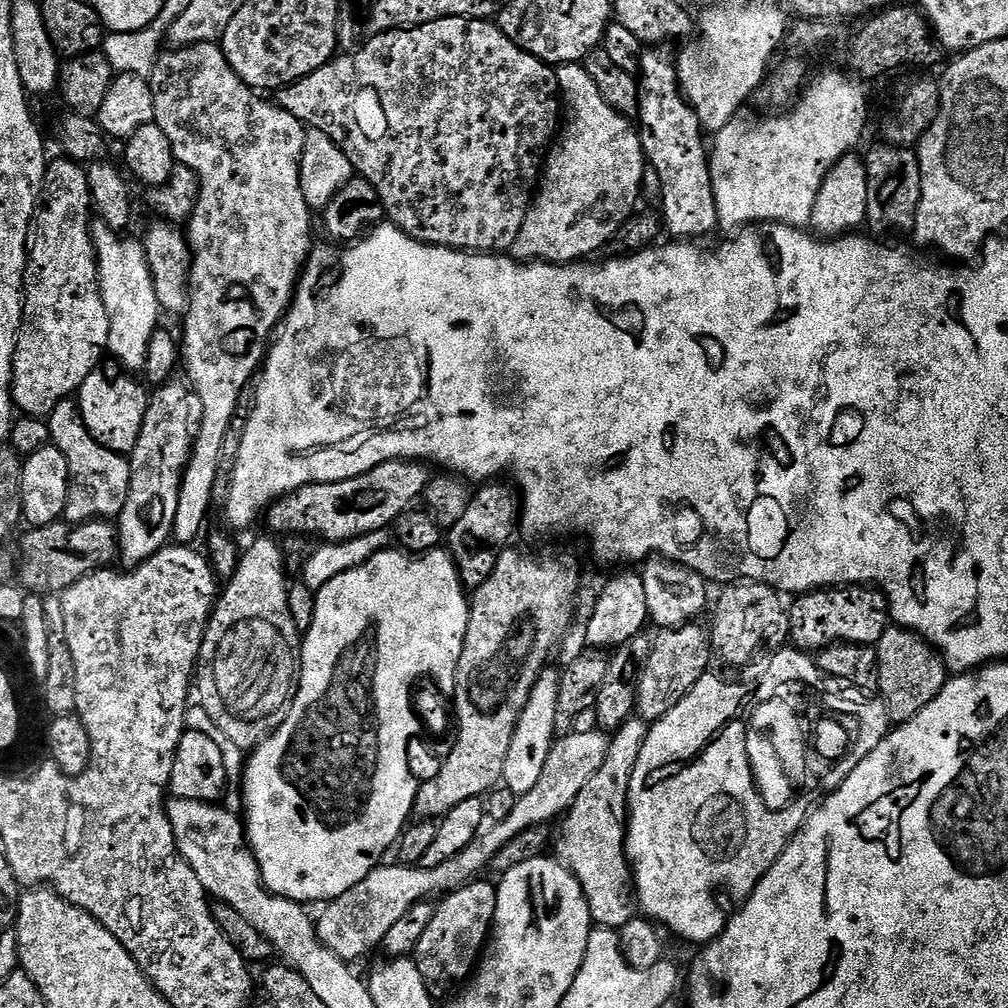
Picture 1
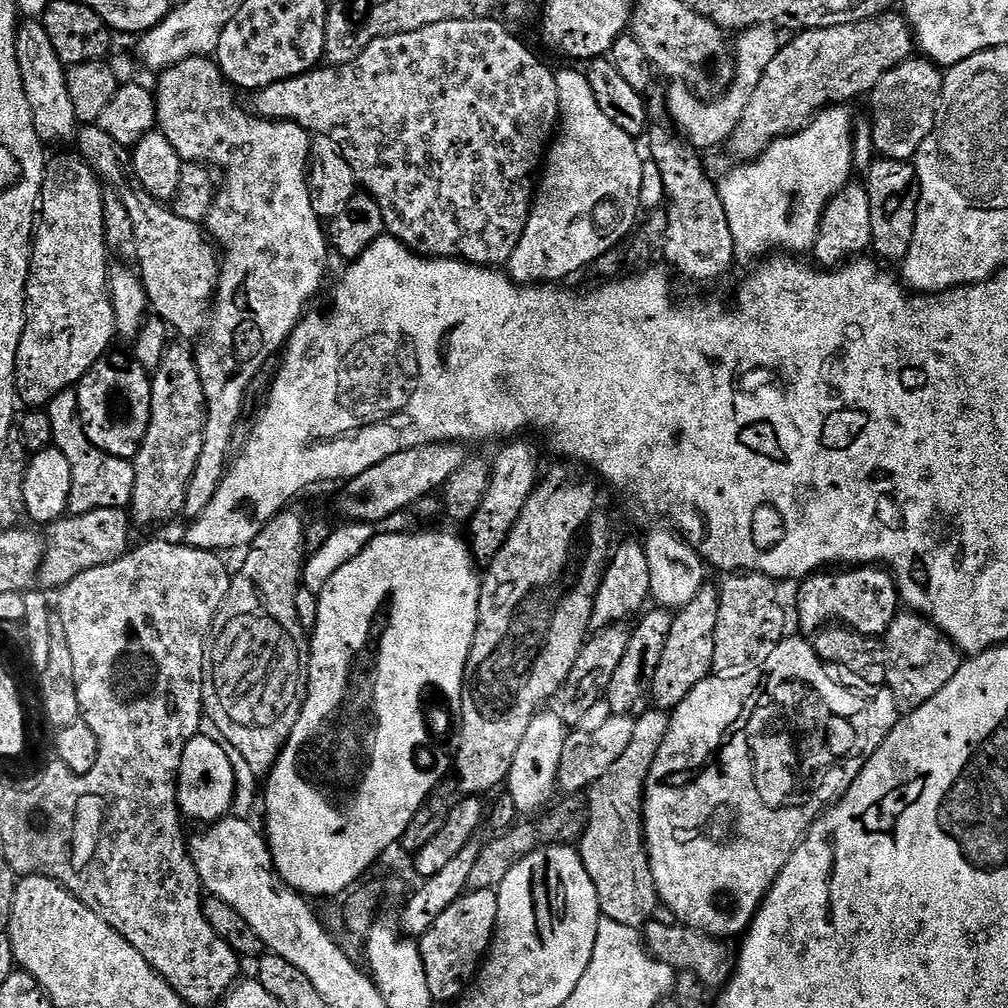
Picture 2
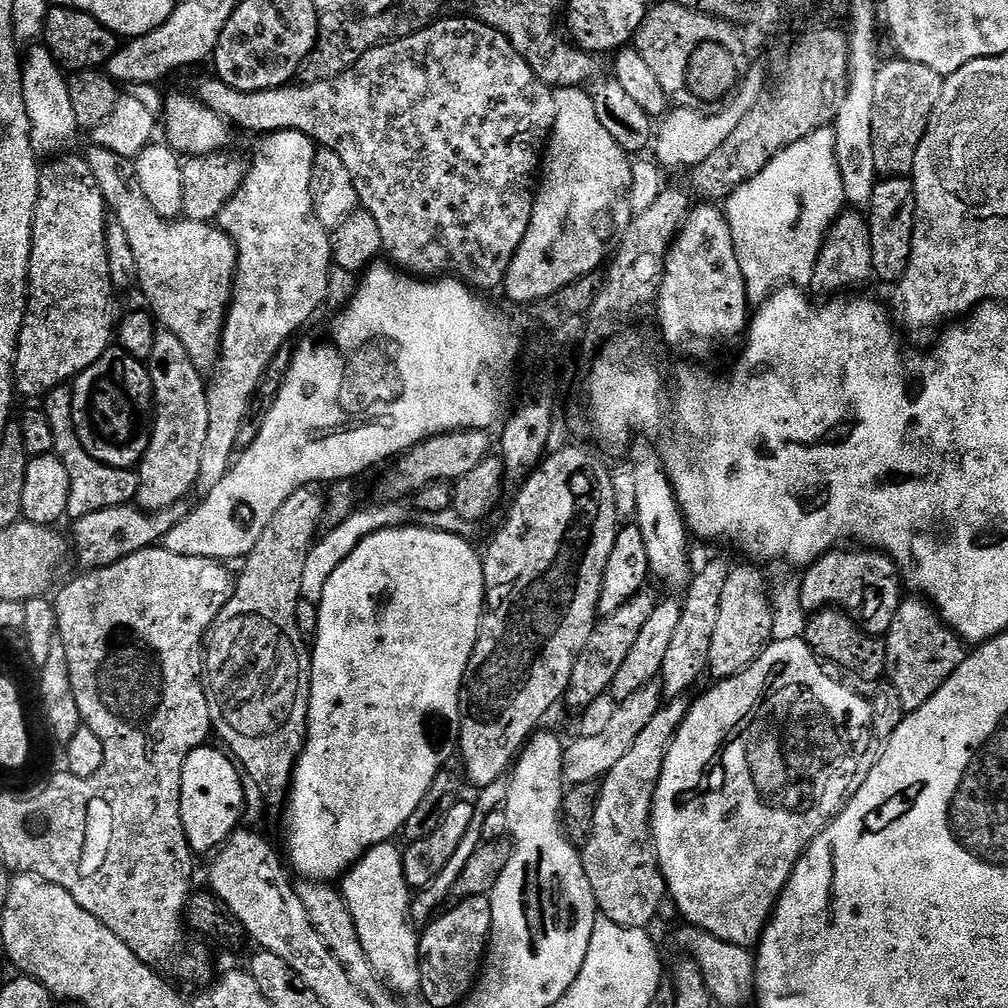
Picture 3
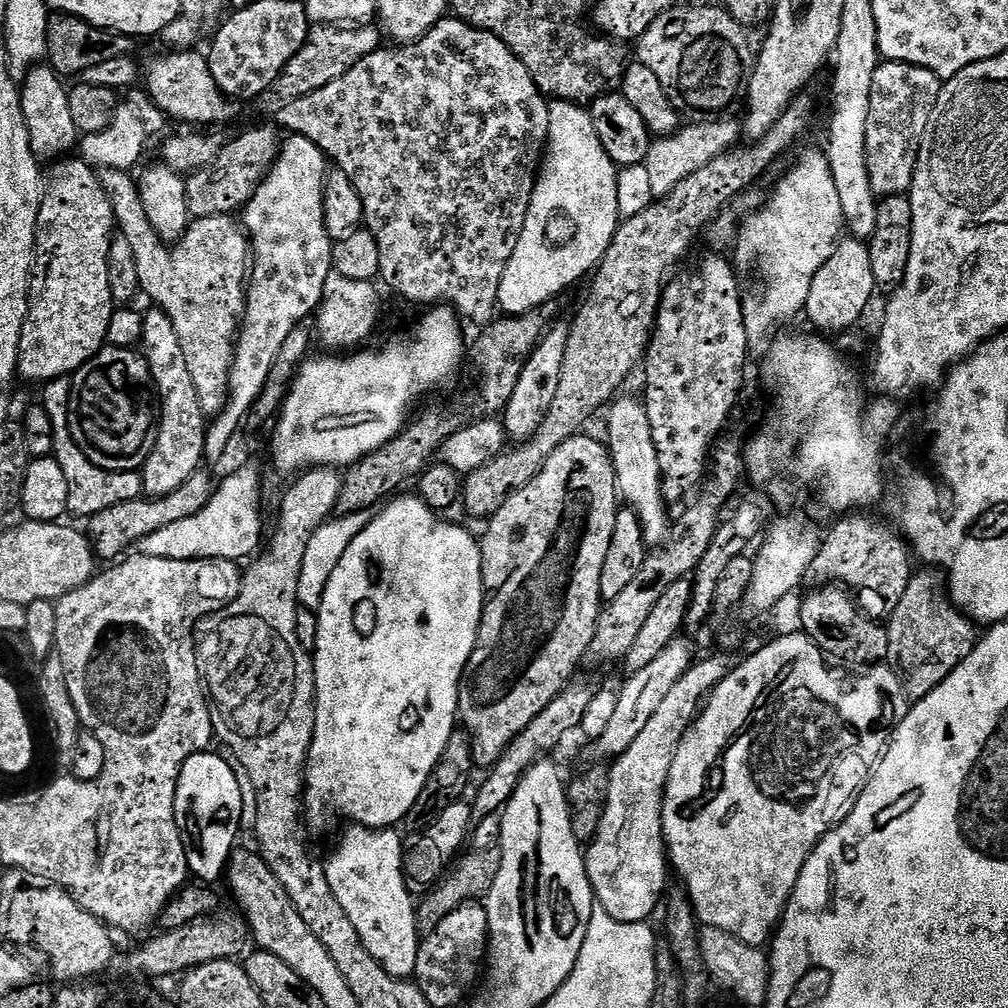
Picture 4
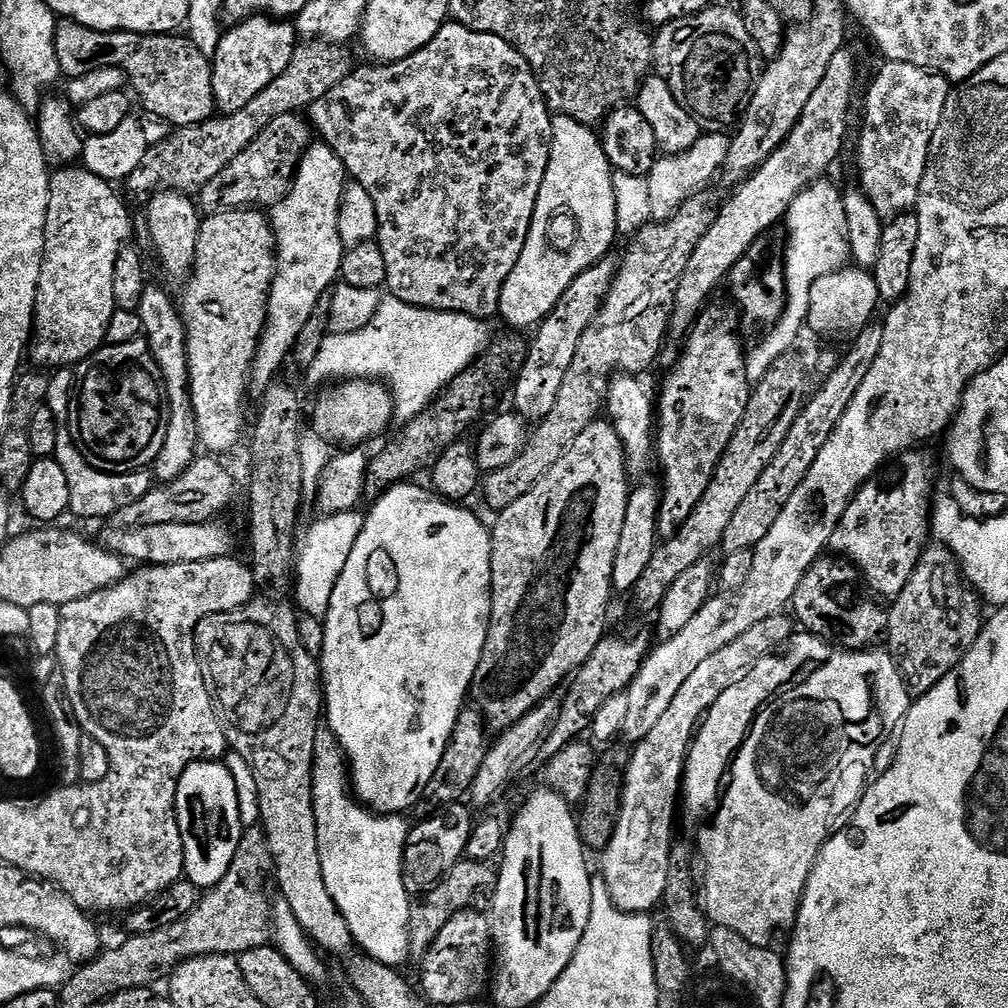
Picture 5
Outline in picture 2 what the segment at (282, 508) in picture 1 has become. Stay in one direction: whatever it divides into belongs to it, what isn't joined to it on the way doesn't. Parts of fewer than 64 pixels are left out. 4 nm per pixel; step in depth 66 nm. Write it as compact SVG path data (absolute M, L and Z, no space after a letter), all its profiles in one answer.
M427 444L390 454L378 466L370 466L362 474L347 481L340 492L340 512L349 521L358 524L373 524L390 514L411 509L423 496L431 496L443 489L444 483L466 463L466 455L460 446L446 444Z

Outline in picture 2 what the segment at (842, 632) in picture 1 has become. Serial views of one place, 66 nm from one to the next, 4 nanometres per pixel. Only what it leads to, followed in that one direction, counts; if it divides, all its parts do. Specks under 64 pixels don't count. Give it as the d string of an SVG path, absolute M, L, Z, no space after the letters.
M880 566L821 570L805 576L797 588L800 589L796 592L796 620L804 634L815 634L823 628L840 625L863 636L883 638L890 622L894 622L896 613L902 608L892 573Z

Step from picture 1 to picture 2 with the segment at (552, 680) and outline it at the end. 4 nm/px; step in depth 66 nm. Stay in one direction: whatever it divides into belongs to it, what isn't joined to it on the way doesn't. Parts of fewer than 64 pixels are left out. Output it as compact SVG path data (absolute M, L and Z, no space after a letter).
M550 710L537 712L526 726L526 734L514 753L514 762L506 781L506 795L514 802L517 813L539 813L549 803L547 800L551 798L558 782L556 774L560 769L565 735L566 726Z

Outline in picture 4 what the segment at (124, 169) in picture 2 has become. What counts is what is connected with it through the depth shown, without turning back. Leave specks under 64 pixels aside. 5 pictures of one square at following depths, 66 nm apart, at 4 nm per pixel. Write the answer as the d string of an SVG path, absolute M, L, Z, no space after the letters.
M113 168L103 169L99 173L100 182L108 193L108 200L116 215L119 235L130 242L134 249L134 258L138 261L138 280L140 291L152 299L155 307L162 309L174 322L182 350L186 353L186 366L194 378L194 387L198 389L198 402L202 402L205 417L219 416L228 400L228 383L232 377L232 363L236 357L236 342L240 335L244 309L248 303L250 284L250 237L232 216L211 216L201 220L193 219L187 231L180 237L175 247L161 240L159 234L146 216L146 206L142 206L142 194L137 177L131 171L123 172Z

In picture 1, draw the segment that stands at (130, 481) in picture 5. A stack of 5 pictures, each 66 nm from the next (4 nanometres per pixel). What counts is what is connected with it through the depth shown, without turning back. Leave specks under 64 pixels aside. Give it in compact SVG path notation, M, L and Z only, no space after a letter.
M69 398L58 402L56 409L46 419L52 435L51 447L62 450L68 467L68 497L63 519L69 524L84 524L87 520L112 520L119 517L122 506L126 506L126 494L130 490L128 460L121 453L106 450L106 446L102 446L92 437L90 430L86 430L79 403L75 399Z

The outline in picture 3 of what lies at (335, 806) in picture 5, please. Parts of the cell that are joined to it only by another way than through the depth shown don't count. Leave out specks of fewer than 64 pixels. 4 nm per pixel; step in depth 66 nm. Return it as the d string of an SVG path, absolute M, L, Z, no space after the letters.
M389 842L374 846L357 864L352 865L342 877L344 883L342 895L354 918L354 926L358 930L362 950L366 950L370 958L370 966L374 966L377 976L393 992L408 998L420 992L420 938L410 919L413 893L404 877L404 857L401 849L399 847L396 849L394 845L395 843Z

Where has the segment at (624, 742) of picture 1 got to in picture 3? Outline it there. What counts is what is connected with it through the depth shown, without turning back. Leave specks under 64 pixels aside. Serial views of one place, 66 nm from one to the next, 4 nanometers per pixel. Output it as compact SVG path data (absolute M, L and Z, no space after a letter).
M680 698L661 706L654 718L650 718L642 734L638 734L634 746L630 746L630 751L620 759L618 766L614 766L614 770L605 774L604 779L598 784L594 822L591 832L582 844L582 859L586 878L594 890L597 909L602 913L603 919L618 922L618 926L647 929L648 923L659 914L660 903L666 900L664 875L660 873L660 863L656 861L656 847L652 845L652 799L662 770L662 762L666 758L672 739L676 736L676 731L684 721L685 711L685 701Z

